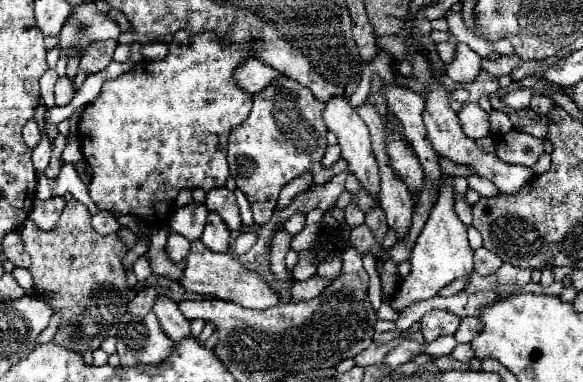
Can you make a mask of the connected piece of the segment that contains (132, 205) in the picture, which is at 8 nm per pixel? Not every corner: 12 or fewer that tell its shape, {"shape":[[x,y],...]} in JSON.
{"shape":[[179,30],[79,126],[97,208],[165,224],[229,178],[247,46]]}

